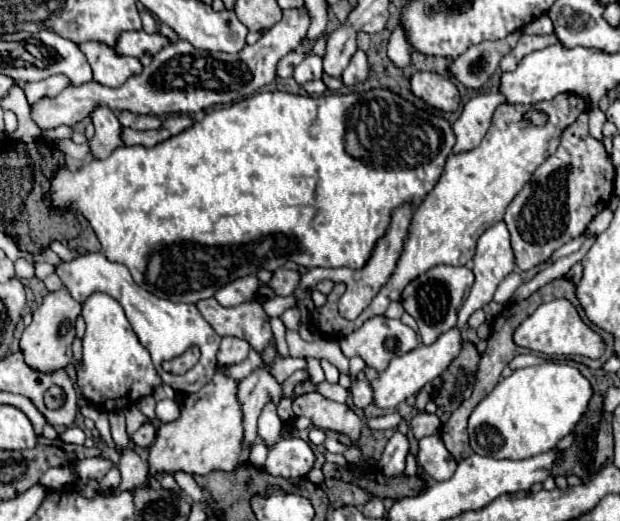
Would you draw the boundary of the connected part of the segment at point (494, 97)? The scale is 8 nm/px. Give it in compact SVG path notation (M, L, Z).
M490 93L490 95L478 95L464 105L458 121L454 123L454 135L456 135L454 153L466 153L480 145L490 127L492 113L500 103L504 103L504 95Z

